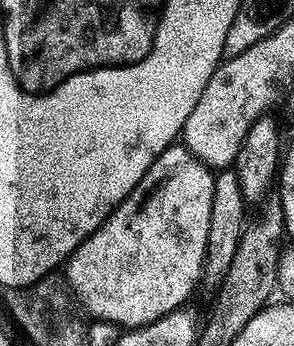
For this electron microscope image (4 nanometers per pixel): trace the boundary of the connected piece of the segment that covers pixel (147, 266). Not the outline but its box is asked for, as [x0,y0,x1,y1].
[66,145,216,329]

